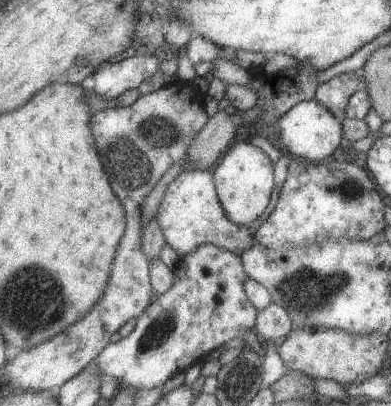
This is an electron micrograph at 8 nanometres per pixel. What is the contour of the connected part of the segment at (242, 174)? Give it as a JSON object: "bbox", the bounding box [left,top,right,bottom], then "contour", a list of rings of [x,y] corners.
{"bbox":[213,141,275,227],"contour":[[[240,141],[226,152],[226,157],[218,163],[213,177],[220,205],[232,223],[249,227],[264,213],[275,188],[273,172],[274,163],[270,155],[249,141]]]}

